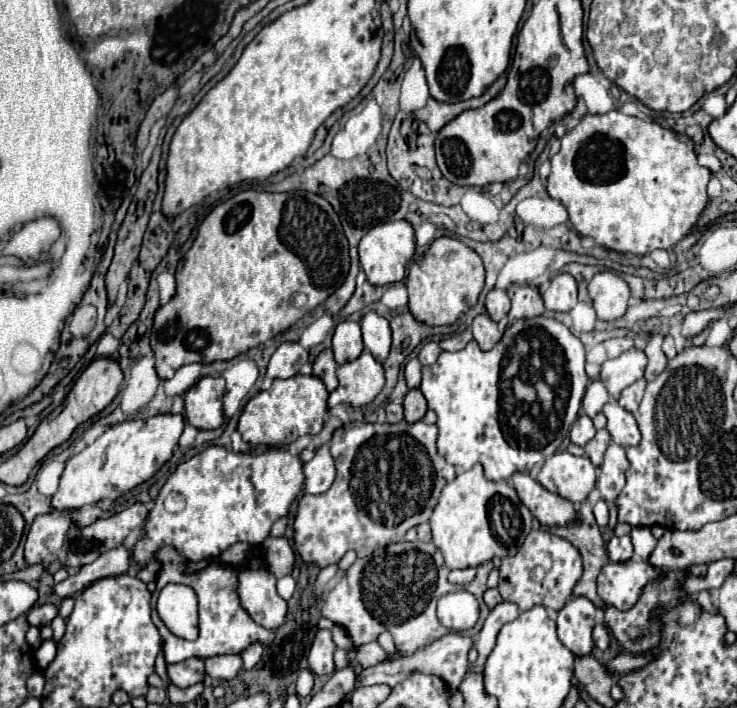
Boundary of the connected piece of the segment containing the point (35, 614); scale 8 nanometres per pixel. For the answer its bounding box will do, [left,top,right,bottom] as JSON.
[27,604,59,628]

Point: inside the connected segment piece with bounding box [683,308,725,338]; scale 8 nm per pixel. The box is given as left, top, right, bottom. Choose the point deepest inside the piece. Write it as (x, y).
(694, 322)

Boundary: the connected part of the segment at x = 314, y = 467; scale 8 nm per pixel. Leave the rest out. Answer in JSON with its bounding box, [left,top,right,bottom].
[305,446,335,494]

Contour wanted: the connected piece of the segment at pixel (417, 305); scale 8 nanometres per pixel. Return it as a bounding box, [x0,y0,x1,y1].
[405,236,485,326]

